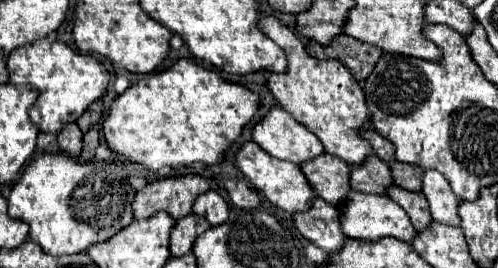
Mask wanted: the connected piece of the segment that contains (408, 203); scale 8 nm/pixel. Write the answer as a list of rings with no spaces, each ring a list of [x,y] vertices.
[[[392,184],[386,190],[386,194],[404,208],[404,212],[408,214],[408,218],[412,220],[412,226],[416,230],[424,230],[430,224],[432,216],[430,216],[428,202],[426,202],[426,198],[424,198],[422,192],[410,192],[410,190],[404,190],[404,188]]]

